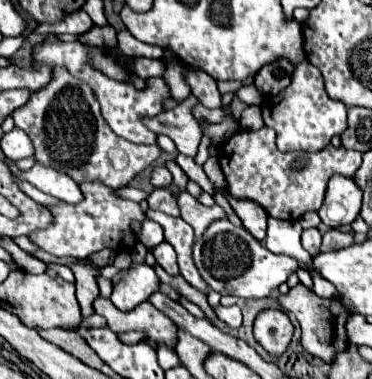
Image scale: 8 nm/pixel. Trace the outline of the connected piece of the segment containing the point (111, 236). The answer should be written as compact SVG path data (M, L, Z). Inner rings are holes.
M81 183L81 191L85 195L85 199L77 205L69 205L69 203L61 203L55 207L49 207L55 221L51 227L35 231L33 235L29 235L43 251L55 255L55 257L79 257L85 259L95 251L101 251L105 247L113 249L113 251L121 251L121 243L119 237L123 231L129 229L129 223L133 219L143 221L145 213L141 211L139 203L135 201L127 201L127 199L119 199L113 195L113 191L109 187L105 187L103 183Z

